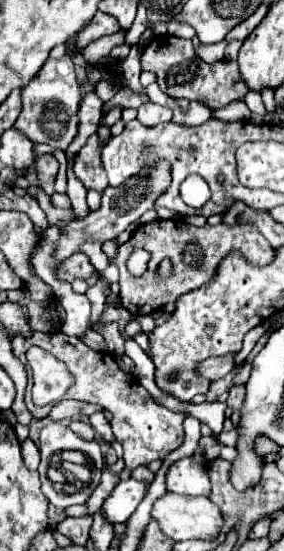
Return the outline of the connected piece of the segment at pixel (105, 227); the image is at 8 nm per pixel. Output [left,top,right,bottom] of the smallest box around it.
[53,161,171,273]

